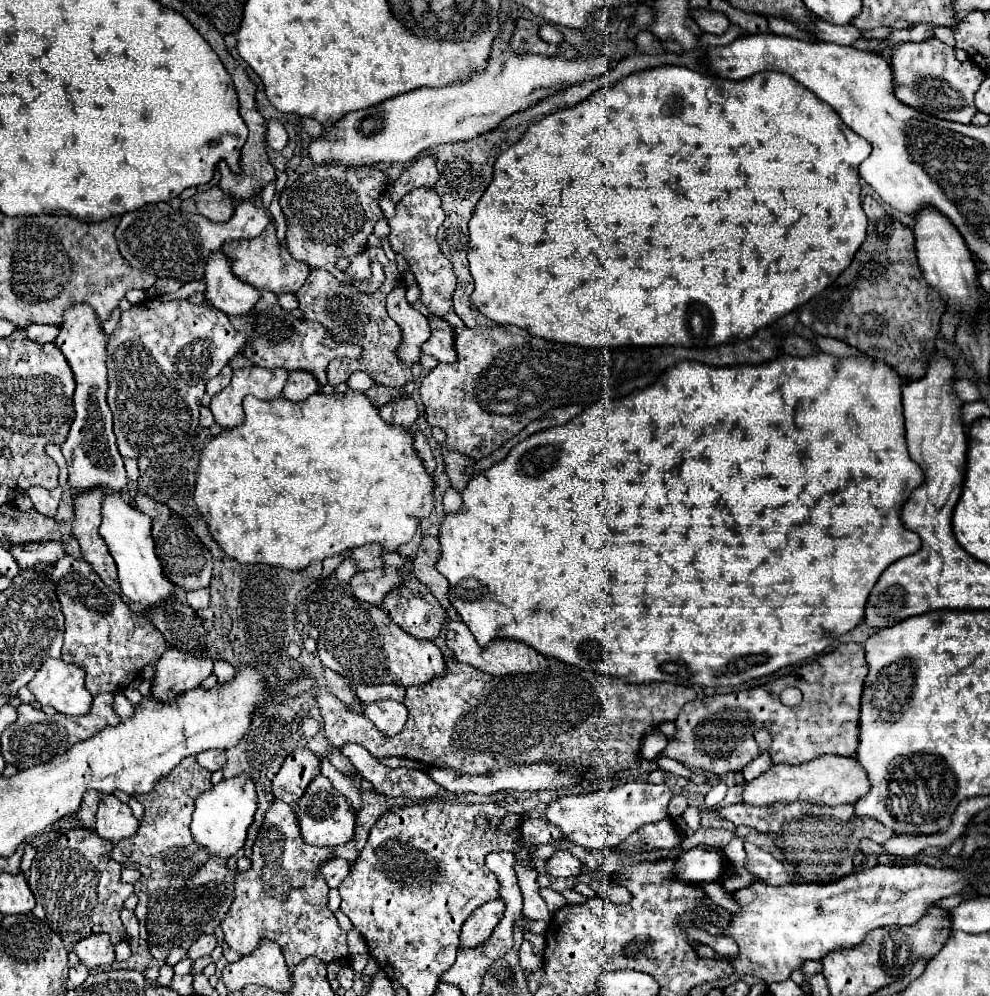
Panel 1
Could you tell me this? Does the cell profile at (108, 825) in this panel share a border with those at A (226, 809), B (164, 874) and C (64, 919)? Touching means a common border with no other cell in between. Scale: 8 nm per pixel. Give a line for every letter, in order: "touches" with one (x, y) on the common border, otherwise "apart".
A: apart
B: touches (129, 836)
C: touches (103, 837)

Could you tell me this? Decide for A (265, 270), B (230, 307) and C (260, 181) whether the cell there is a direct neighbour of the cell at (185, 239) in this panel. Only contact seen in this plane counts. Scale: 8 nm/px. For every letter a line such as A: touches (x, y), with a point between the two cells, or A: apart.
A: touches (247, 238)
B: touches (207, 260)
C: touches (266, 185)

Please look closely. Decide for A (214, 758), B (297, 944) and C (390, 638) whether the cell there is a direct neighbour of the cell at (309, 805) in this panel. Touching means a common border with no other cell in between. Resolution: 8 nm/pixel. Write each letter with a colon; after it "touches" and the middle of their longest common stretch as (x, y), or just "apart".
A: apart
B: touches (302, 837)
C: apart

